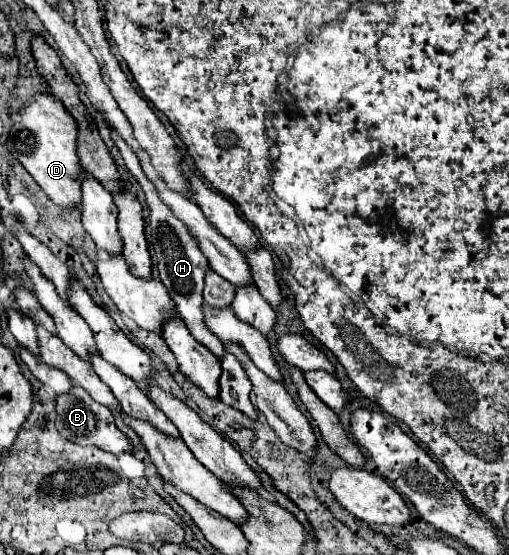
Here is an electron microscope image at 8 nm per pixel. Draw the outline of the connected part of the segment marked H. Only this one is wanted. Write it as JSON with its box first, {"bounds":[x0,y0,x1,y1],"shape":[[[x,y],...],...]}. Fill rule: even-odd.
{"bounds":[111,131,223,359],"shape":[[[111,131],[111,137],[115,141],[115,145],[121,151],[121,157],[125,159],[125,165],[129,169],[129,173],[139,181],[143,193],[145,193],[145,203],[149,207],[149,225],[151,225],[151,245],[155,251],[155,259],[157,259],[157,269],[159,269],[159,279],[163,281],[163,285],[167,287],[171,299],[175,301],[175,309],[179,313],[179,317],[185,321],[187,329],[193,333],[193,337],[205,345],[211,353],[215,353],[219,359],[223,355],[223,343],[205,327],[203,323],[203,313],[201,313],[201,303],[203,303],[203,277],[207,273],[207,259],[201,255],[201,251],[197,249],[195,241],[191,239],[187,227],[177,221],[177,217],[169,211],[169,207],[159,199],[155,187],[151,185],[151,181],[143,175],[141,165],[137,155],[131,151],[131,147],[115,133]]]}

